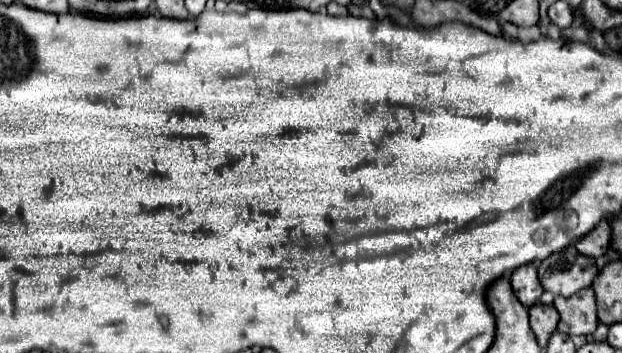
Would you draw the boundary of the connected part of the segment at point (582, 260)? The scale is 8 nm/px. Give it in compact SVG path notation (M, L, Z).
M574 245L538 265L542 287L562 297L572 297L580 289L590 287L596 273L596 261L592 257L580 255Z

